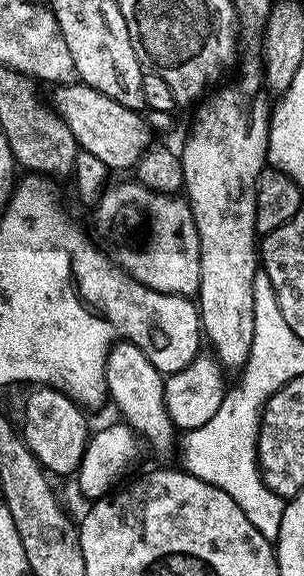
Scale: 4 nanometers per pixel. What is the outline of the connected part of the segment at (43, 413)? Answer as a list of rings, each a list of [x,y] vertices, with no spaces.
[[[36,385],[24,399],[24,416],[18,419],[18,430],[24,444],[34,453],[45,472],[56,475],[72,475],[81,470],[80,462],[88,448],[90,426],[85,408],[74,402],[65,391],[54,387]]]

